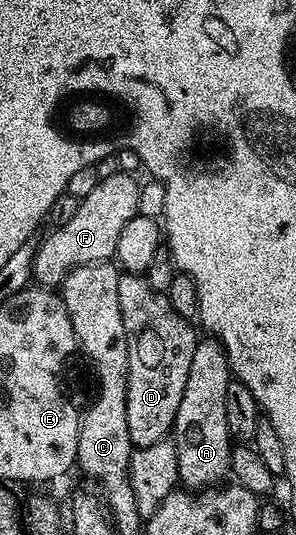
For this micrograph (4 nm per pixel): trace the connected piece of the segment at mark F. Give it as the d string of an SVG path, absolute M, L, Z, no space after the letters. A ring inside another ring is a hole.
M119 171L116 175L104 174L97 186L79 200L77 213L60 227L54 228L47 240L38 244L35 254L33 279L44 289L55 289L64 277L83 263L101 263L115 255L121 231L140 210L139 183L131 175Z

